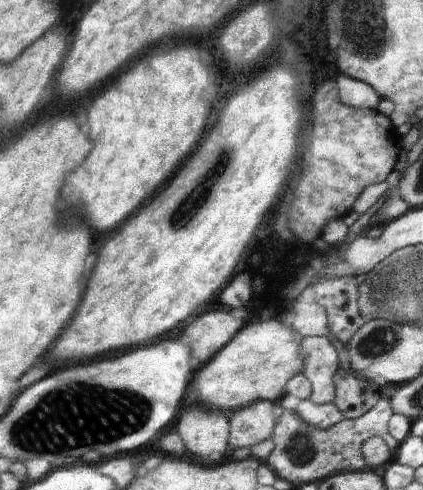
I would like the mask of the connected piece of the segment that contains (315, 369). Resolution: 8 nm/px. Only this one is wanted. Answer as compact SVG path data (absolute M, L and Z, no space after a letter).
M326 335L302 337L300 352L304 356L303 375L310 381L310 399L316 404L333 402L336 388L334 373L340 367L340 356Z

